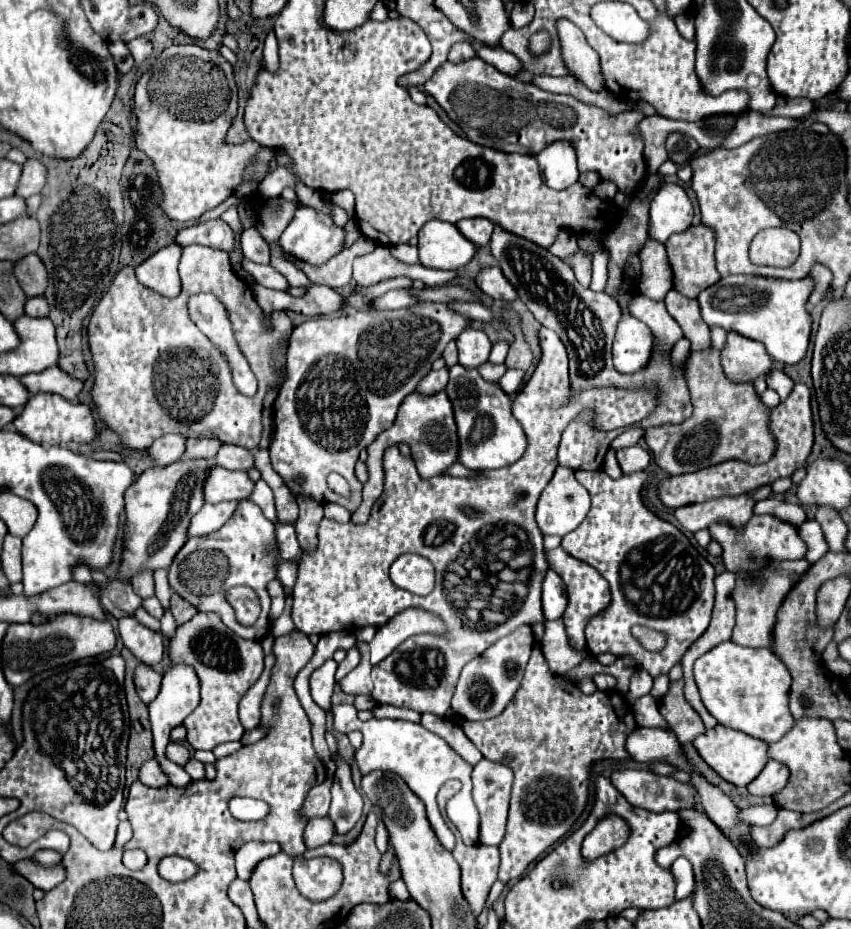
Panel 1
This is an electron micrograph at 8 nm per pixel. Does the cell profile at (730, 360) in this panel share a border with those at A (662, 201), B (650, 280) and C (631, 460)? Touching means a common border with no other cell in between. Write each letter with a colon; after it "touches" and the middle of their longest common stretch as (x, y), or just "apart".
A: apart
B: apart
C: apart

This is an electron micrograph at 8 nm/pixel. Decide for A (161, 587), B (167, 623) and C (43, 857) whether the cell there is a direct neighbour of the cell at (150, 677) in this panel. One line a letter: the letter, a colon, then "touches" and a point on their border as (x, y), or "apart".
A: apart
B: apart
C: apart

